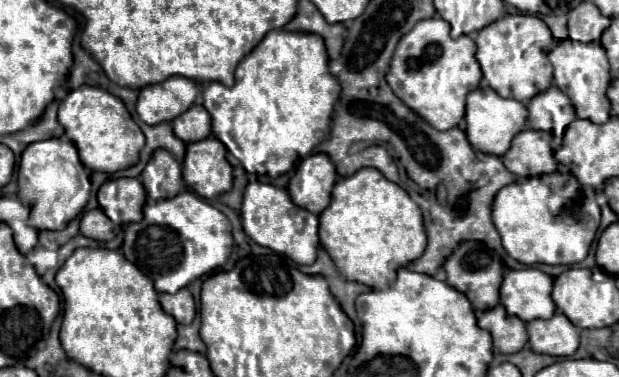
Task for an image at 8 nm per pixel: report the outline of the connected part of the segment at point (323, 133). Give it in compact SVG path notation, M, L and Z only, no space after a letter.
M270 30L264 40L238 62L236 82L232 88L226 88L220 82L210 82L204 88L204 108L212 116L212 132L226 146L227 160L232 166L241 166L252 174L268 174L276 178L292 170L328 136L330 116L338 96L340 84L328 72L328 56L320 36Z

